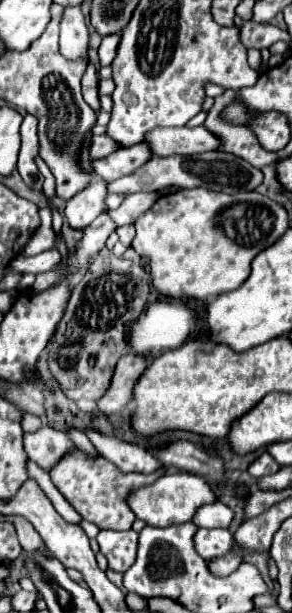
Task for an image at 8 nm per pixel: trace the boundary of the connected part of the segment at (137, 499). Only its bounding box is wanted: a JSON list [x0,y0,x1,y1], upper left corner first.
[129,471,217,527]

